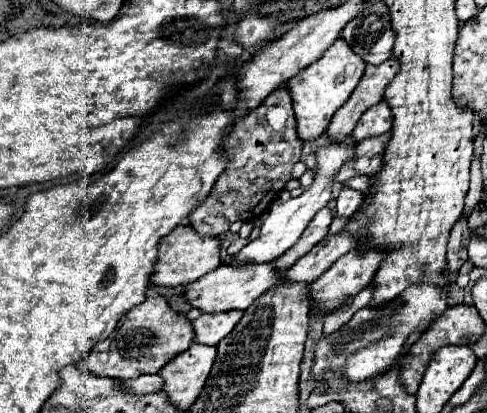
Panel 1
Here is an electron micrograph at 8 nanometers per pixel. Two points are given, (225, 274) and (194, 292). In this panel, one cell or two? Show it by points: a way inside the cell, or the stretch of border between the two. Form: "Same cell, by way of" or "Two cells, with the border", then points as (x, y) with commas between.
Same cell, by way of (198, 288)

